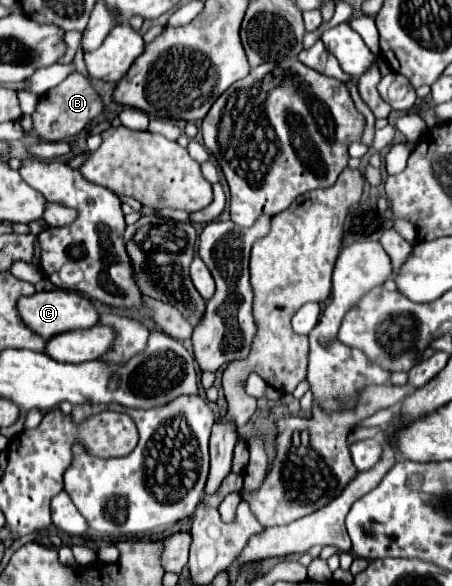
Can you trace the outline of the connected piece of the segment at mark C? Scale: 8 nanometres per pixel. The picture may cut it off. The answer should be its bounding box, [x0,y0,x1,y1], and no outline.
[19,288,101,338]

